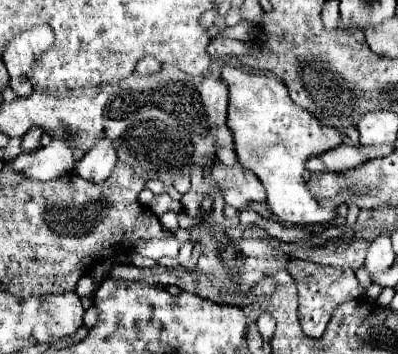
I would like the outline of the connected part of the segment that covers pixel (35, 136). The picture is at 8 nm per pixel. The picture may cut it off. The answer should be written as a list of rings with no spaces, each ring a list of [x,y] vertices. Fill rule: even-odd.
[[[31,129],[25,137],[23,137],[23,143],[21,143],[21,149],[23,151],[27,151],[27,153],[31,153],[33,149],[37,149],[39,147],[39,141],[41,141],[41,135],[43,135],[43,131],[39,129]]]

